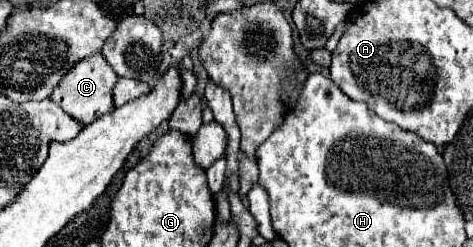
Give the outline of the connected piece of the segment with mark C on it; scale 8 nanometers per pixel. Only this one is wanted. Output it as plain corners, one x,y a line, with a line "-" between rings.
97,52
89,58
83,58
81,62
77,62
73,66
73,70
69,70
61,82
55,86
51,100
57,102
67,114
71,114
75,120
89,124
93,120
97,120
99,116
107,114
113,110
113,86
117,82
117,74
113,74
113,68
105,62
103,54

